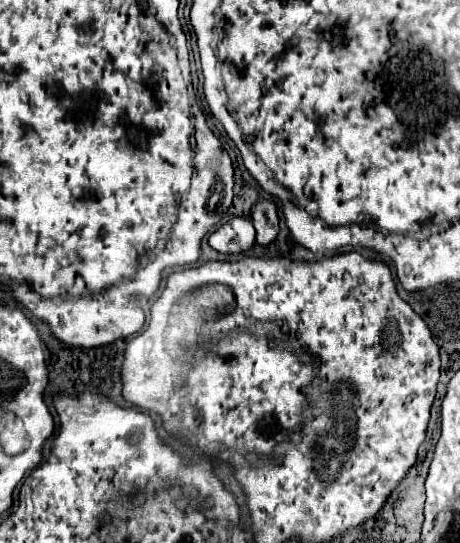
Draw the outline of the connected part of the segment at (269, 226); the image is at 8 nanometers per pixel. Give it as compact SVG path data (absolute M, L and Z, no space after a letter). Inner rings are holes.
M259 199L251 209L251 221L257 231L257 243L269 245L279 233L279 213L275 201Z

